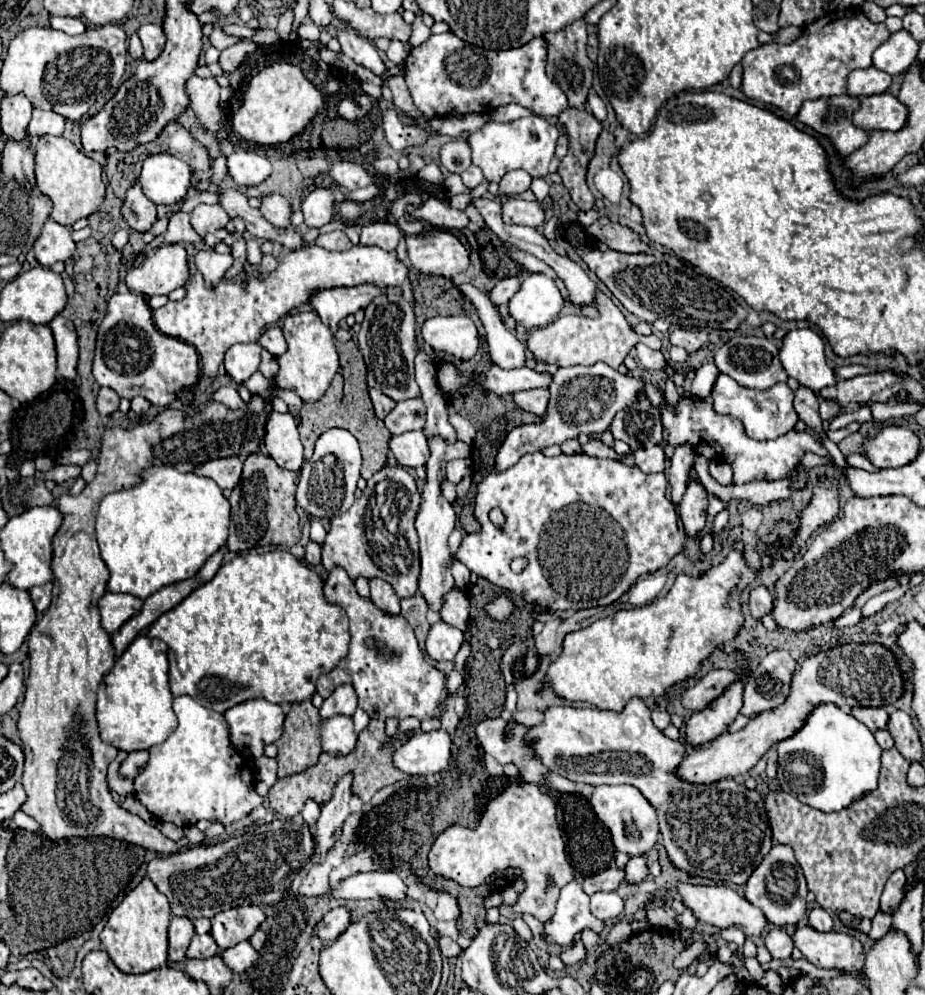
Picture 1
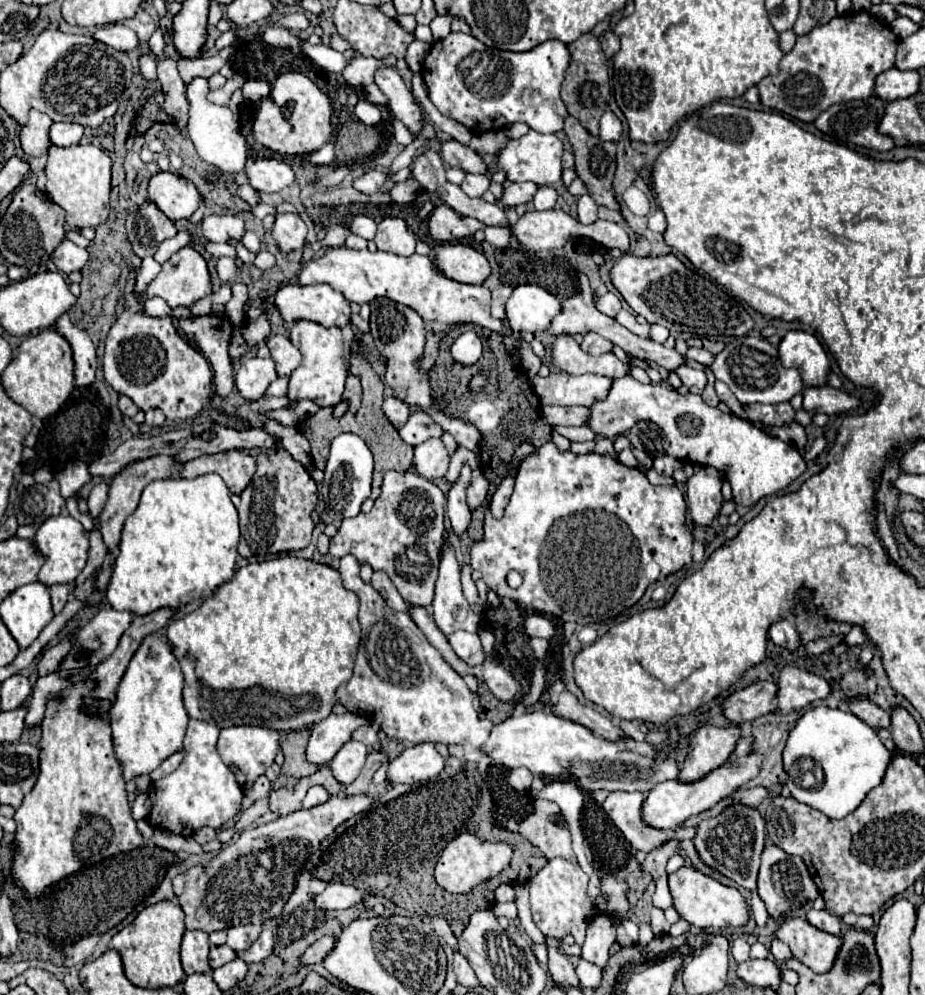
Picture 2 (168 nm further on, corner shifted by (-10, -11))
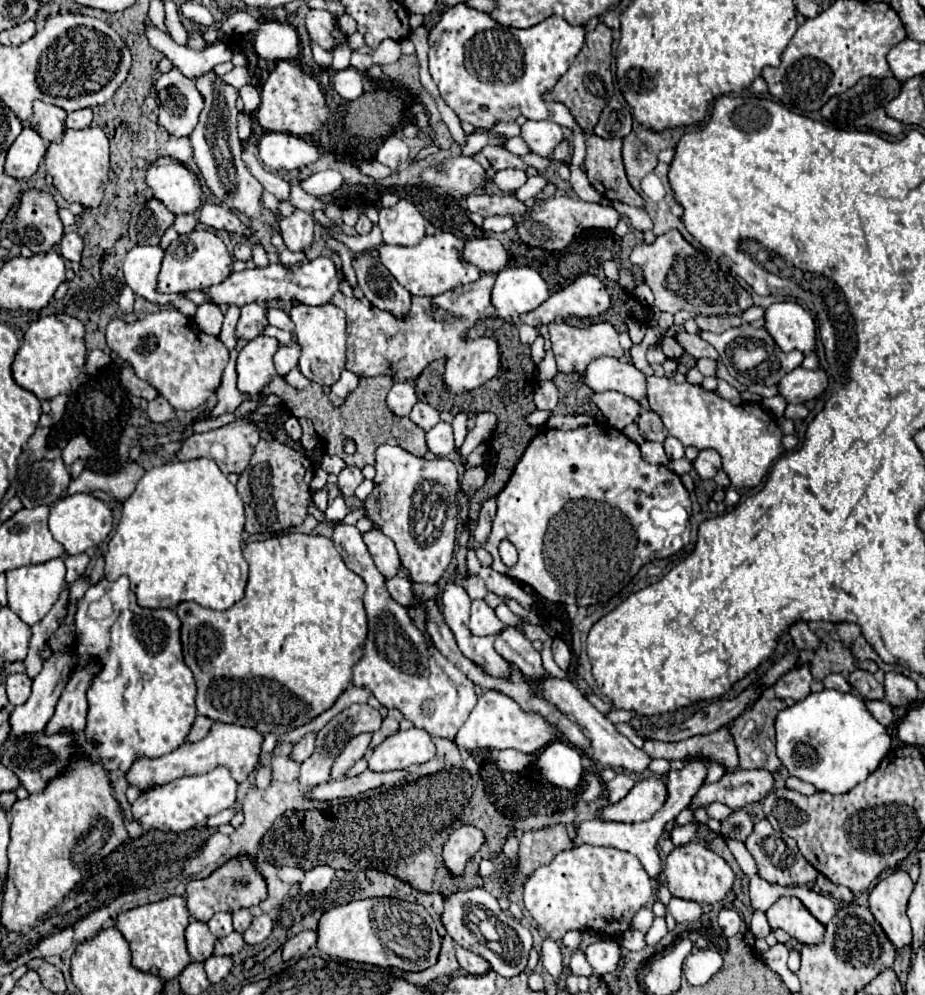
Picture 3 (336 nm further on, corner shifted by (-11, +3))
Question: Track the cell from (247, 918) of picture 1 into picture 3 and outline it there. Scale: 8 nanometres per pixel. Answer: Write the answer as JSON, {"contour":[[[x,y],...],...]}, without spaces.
{"contour":[[[236,910],[234,912],[234,930],[238,932],[238,934],[242,934],[248,926],[250,926],[250,922],[252,922],[252,914],[250,914],[250,910]]]}

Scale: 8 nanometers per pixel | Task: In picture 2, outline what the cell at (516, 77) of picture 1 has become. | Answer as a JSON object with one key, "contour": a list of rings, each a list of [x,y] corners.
{"contour":[[[457,32],[433,44],[429,56],[423,62],[421,74],[427,84],[427,92],[433,106],[443,116],[465,124],[475,134],[487,132],[487,130],[501,130],[505,124],[513,124],[513,122],[525,122],[531,130],[537,130],[543,134],[555,134],[563,130],[563,122],[569,116],[559,96],[567,66],[569,66],[569,50],[559,40],[547,40],[529,52],[515,54],[515,52],[503,52],[497,48],[487,48],[471,34]]]}

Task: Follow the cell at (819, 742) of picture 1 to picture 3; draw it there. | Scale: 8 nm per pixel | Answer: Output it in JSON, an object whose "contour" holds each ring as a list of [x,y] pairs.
{"contour":[[[828,688],[780,710],[774,726],[776,754],[788,772],[830,794],[844,794],[866,780],[892,746],[886,728],[874,720],[860,698]]]}

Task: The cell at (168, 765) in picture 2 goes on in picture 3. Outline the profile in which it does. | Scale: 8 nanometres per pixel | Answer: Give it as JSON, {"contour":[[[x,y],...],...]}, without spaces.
{"contour":[[[198,716],[196,722],[194,722],[194,726],[192,726],[192,730],[190,730],[190,734],[188,734],[188,738],[186,738],[186,742],[198,742],[198,740],[202,740],[202,738],[210,732],[212,724],[214,724],[214,722],[212,722],[210,718]]]}

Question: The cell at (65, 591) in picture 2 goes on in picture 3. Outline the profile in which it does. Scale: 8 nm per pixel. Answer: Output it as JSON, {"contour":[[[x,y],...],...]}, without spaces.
{"contour":[[[82,552],[80,556],[64,556],[64,564],[66,564],[66,582],[72,584],[88,566],[90,556],[86,552]]]}

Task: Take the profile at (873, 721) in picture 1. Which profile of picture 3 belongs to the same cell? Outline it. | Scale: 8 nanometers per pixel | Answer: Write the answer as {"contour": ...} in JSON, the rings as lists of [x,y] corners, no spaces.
{"contour":[[[854,670],[848,676],[848,682],[854,686],[854,690],[864,698],[864,700],[882,700],[884,698],[884,688],[882,684],[874,678],[874,674],[866,670]]]}

